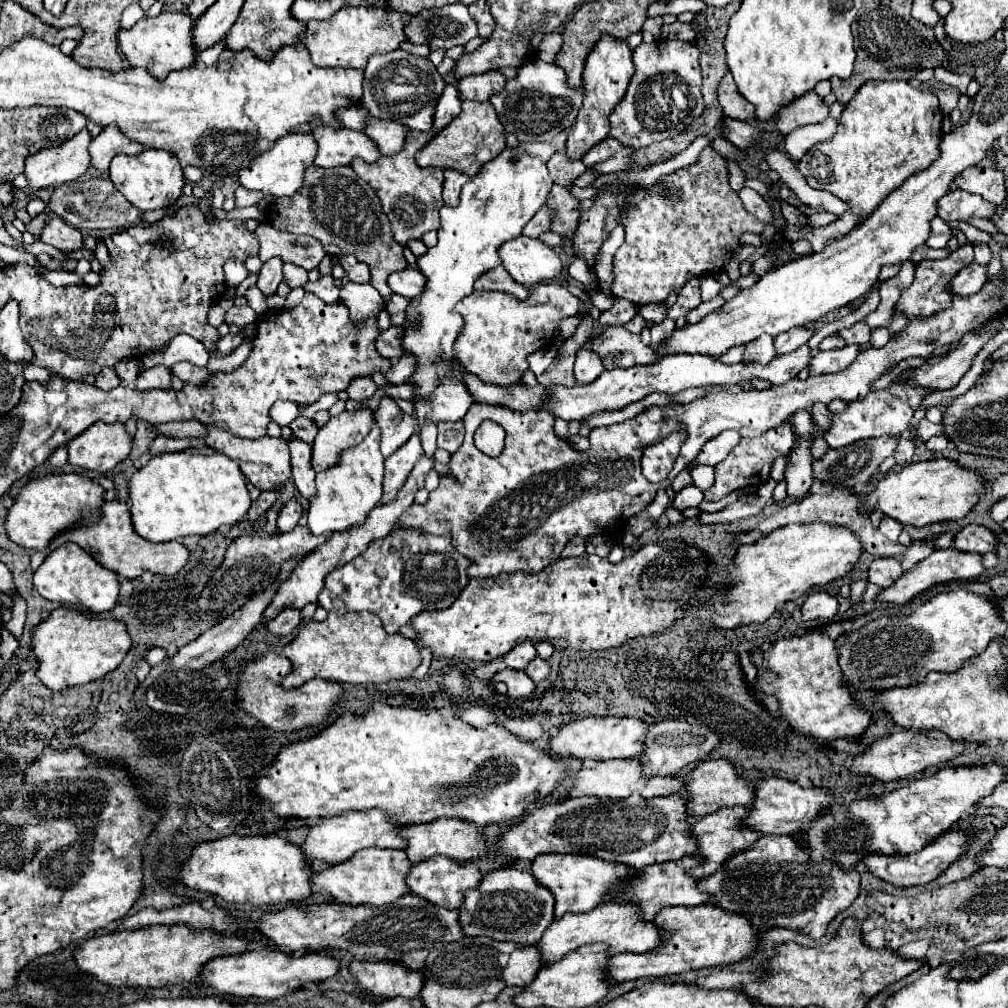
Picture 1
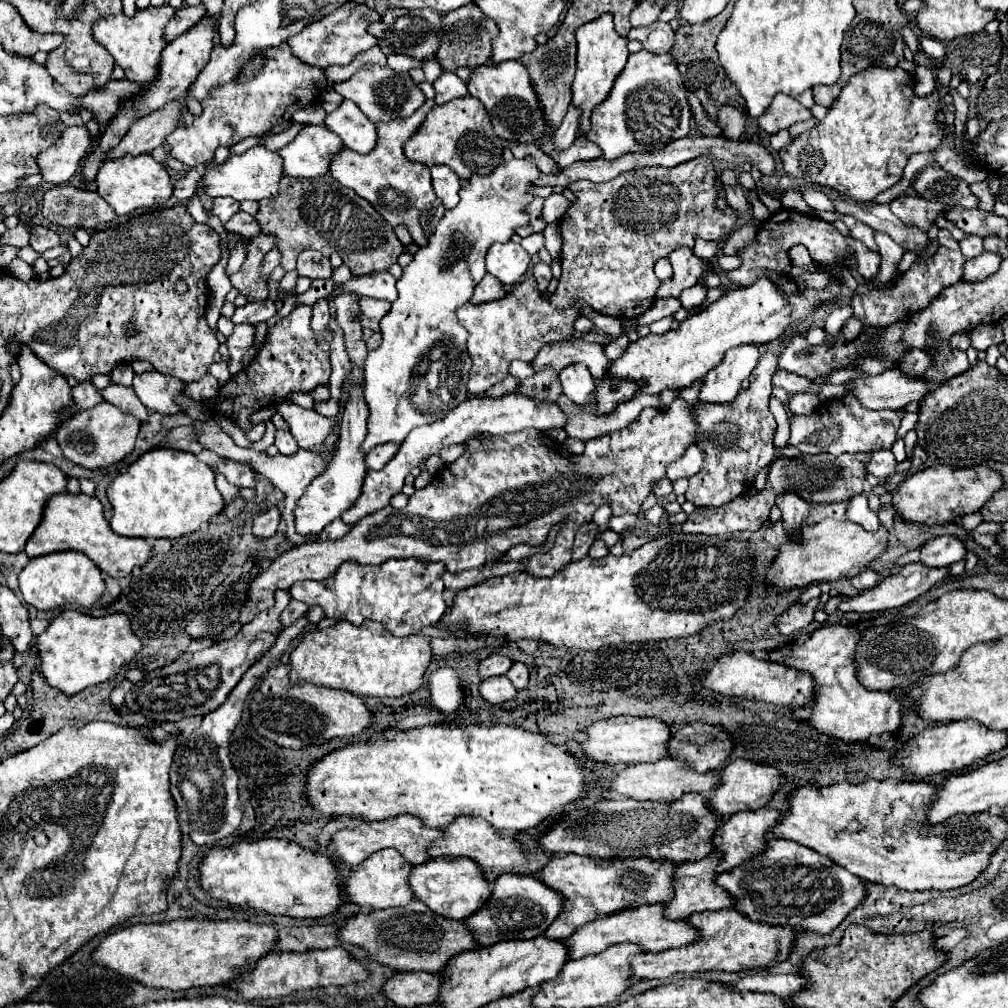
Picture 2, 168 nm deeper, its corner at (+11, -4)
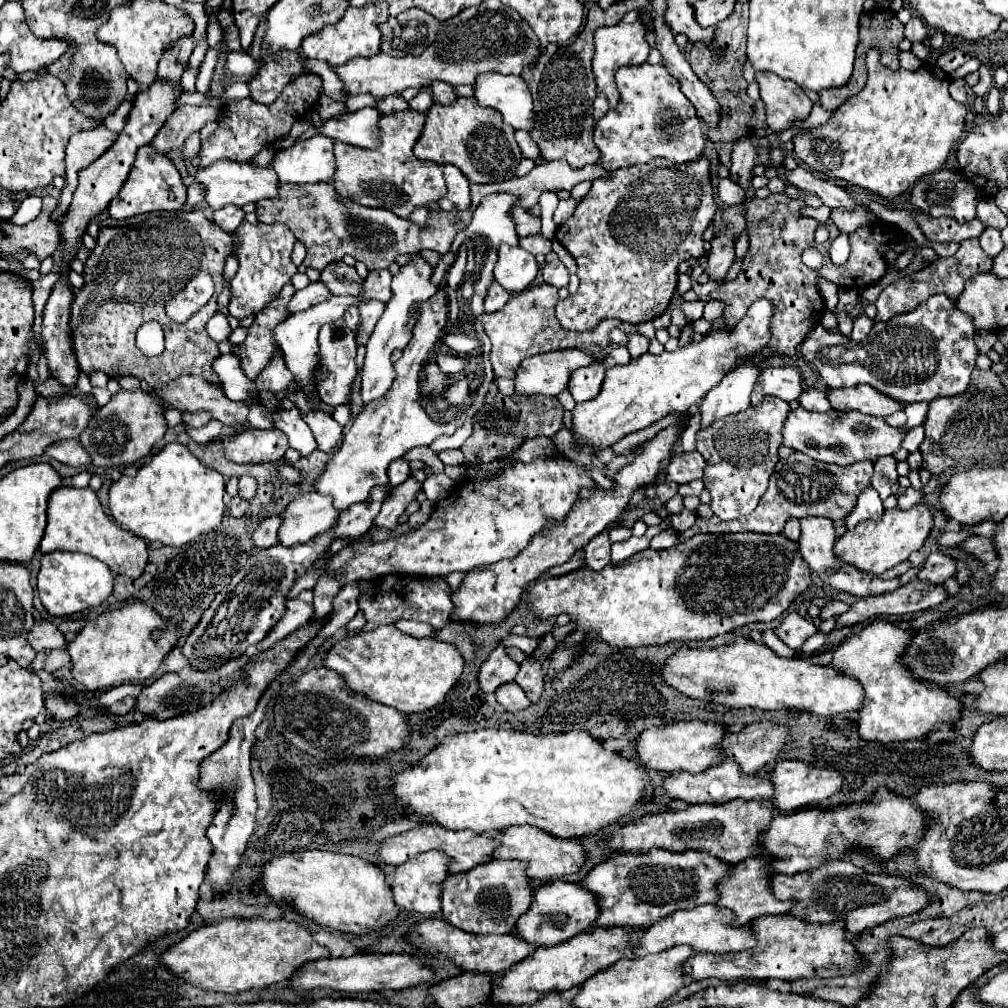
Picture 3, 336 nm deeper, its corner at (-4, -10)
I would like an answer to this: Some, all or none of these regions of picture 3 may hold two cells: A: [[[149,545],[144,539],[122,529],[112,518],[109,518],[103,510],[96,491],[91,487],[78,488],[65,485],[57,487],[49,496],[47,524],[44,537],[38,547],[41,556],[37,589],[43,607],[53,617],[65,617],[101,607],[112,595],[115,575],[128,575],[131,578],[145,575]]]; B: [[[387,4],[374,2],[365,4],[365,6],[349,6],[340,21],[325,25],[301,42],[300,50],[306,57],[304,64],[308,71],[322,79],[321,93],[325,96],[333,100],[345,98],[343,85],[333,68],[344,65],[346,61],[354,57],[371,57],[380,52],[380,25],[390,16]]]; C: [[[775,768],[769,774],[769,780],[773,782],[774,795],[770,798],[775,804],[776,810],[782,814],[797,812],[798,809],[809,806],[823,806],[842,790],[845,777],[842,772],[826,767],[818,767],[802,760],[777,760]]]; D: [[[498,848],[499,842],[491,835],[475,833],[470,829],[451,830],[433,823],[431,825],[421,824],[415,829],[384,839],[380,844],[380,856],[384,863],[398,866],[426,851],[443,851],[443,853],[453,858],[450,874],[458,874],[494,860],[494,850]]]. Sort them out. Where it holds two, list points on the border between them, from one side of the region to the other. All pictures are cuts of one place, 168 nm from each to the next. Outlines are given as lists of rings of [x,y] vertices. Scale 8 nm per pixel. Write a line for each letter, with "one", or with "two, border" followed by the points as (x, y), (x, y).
A: two, border (41, 555), (53, 550), (91, 554), (101, 560), (115, 574)
B: two, border (306, 59), (324, 60), (332, 68)
C: one
D: one

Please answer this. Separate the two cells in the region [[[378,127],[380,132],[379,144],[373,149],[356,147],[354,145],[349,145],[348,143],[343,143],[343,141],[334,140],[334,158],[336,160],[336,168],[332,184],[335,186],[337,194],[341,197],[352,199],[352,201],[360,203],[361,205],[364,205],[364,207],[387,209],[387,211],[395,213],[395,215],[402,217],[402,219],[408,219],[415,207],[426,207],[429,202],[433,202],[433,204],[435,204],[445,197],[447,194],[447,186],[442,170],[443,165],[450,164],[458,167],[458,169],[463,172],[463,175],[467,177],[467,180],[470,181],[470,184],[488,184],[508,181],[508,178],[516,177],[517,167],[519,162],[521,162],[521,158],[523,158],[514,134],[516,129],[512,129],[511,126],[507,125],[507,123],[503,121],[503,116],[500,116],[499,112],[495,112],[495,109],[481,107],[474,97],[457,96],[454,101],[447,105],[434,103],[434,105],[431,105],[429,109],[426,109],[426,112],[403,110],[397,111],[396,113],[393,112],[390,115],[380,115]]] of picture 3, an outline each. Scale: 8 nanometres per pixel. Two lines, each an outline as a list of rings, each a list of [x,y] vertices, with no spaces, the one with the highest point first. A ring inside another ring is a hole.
[[[457,96],[447,105],[434,103],[425,112],[423,131],[413,146],[417,159],[439,165],[455,165],[470,184],[508,181],[516,177],[522,152],[515,138],[515,130],[503,121],[495,109],[481,107],[474,97]]]
[[[397,111],[390,115],[379,116],[379,144],[373,149],[365,149],[334,140],[335,174],[332,180],[335,191],[341,197],[352,199],[364,207],[387,209],[402,219],[408,219],[415,207],[426,207],[429,202],[438,203],[447,194],[447,186],[442,166],[432,161],[417,159],[413,146],[423,131],[425,112]]]

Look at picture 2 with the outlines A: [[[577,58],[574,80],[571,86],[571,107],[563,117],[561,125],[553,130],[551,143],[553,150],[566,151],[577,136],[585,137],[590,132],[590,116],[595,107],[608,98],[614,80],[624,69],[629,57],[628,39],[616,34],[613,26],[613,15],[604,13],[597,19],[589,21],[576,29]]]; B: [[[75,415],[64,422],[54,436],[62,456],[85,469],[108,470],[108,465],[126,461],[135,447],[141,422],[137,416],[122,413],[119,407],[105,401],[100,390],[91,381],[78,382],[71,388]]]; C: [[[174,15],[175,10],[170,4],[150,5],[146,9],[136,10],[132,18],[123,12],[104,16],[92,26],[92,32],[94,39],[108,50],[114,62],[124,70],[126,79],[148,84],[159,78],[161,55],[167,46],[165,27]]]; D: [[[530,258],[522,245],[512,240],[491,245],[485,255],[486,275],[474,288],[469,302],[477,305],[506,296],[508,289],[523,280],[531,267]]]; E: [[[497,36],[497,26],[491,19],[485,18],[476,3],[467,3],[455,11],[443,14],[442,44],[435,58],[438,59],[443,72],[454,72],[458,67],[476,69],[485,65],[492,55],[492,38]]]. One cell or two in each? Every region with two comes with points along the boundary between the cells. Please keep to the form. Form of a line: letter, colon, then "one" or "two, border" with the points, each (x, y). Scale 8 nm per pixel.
A: two, border (571, 106), (573, 105), (578, 111), (577, 135)
B: two, border (104, 399), (94, 406), (75, 411)
C: one
D: two, border (487, 272), (493, 274), (507, 289)
E: one

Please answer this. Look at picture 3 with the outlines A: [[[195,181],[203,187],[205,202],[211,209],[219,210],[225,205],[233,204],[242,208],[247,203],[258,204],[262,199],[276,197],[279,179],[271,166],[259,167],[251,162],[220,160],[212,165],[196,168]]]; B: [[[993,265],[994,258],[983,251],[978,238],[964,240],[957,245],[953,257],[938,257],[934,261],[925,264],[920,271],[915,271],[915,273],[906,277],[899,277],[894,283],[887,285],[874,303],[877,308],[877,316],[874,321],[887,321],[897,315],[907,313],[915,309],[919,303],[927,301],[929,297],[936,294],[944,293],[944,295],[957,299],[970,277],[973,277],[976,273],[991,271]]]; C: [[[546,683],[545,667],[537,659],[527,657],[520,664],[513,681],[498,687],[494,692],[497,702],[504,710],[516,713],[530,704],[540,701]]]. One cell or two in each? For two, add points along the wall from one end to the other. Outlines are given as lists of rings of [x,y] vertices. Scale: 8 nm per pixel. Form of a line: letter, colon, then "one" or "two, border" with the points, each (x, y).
A: one
B: one
C: two, border (514, 680), (524, 692), (531, 703)

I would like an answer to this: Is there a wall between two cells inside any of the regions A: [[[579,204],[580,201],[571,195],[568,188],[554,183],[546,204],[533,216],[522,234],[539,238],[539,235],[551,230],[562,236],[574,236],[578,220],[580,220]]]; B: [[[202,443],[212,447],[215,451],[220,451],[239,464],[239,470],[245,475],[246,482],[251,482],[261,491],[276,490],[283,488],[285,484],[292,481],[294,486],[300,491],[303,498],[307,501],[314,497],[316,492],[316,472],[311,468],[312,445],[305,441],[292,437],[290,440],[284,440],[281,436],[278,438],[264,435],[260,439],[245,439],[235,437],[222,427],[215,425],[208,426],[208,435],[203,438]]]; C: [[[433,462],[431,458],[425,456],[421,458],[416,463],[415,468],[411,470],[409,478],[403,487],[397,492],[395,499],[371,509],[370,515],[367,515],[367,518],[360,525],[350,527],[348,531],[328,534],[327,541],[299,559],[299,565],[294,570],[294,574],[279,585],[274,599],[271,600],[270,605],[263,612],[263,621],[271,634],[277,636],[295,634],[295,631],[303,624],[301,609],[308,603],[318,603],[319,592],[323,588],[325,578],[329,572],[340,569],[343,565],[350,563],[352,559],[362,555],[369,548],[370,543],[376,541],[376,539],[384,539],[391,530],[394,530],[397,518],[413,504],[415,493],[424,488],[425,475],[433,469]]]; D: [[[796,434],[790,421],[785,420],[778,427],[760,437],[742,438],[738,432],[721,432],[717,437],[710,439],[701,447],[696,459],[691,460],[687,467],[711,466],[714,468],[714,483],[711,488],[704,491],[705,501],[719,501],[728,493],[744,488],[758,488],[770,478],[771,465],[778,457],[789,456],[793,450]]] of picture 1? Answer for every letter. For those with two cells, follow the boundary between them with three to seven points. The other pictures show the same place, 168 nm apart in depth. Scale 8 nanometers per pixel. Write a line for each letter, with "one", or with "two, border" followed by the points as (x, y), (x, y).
A: two, border (546, 204), (549, 205), (554, 214), (554, 218), (550, 223), (550, 229)
B: two, border (288, 441), (289, 461), (291, 480)
C: two, border (300, 609), (289, 607), (281, 610), (266, 623)
D: two, border (742, 438), (728, 453), (714, 467)

